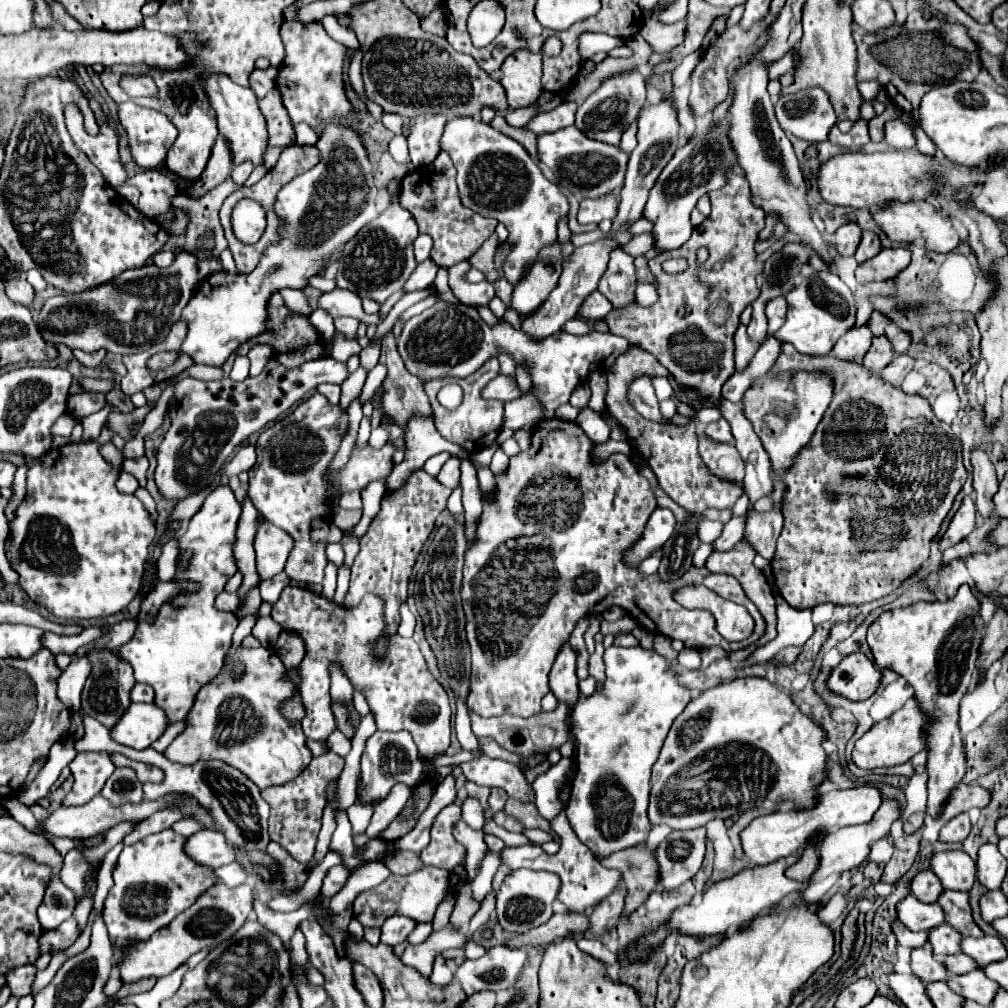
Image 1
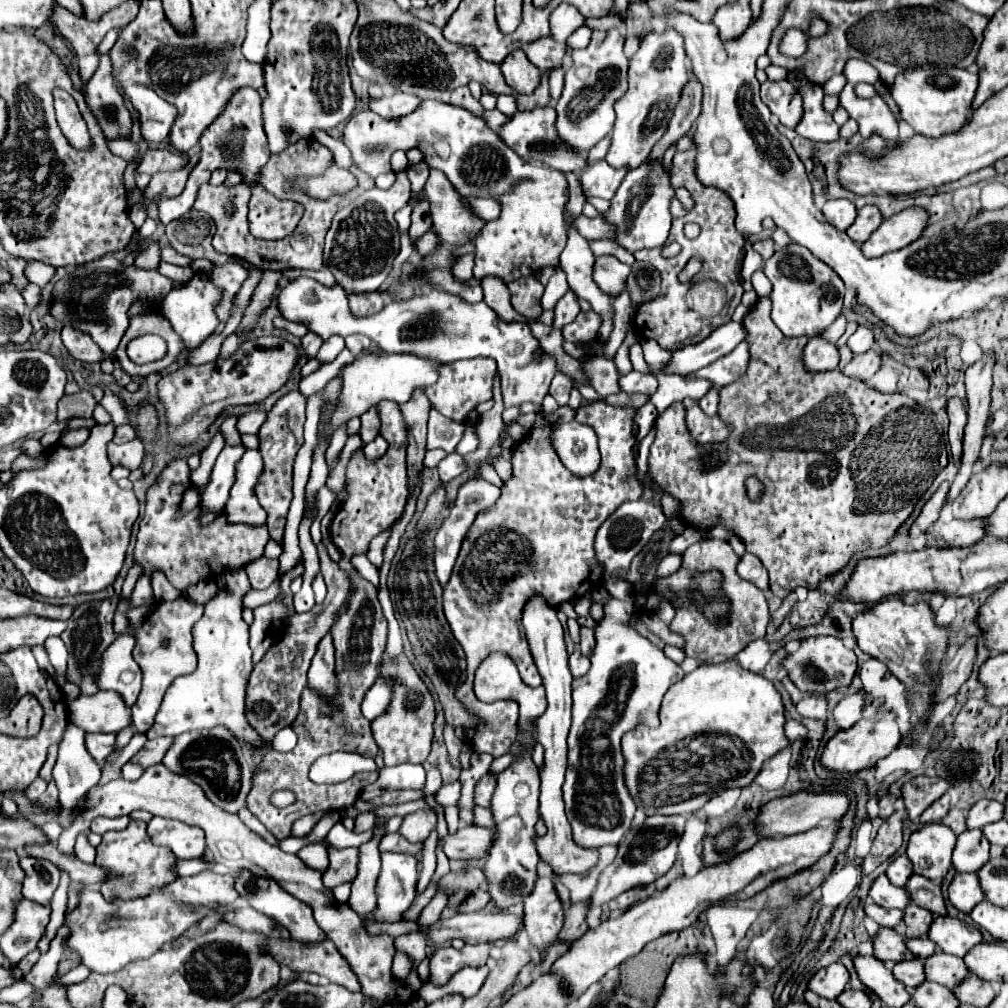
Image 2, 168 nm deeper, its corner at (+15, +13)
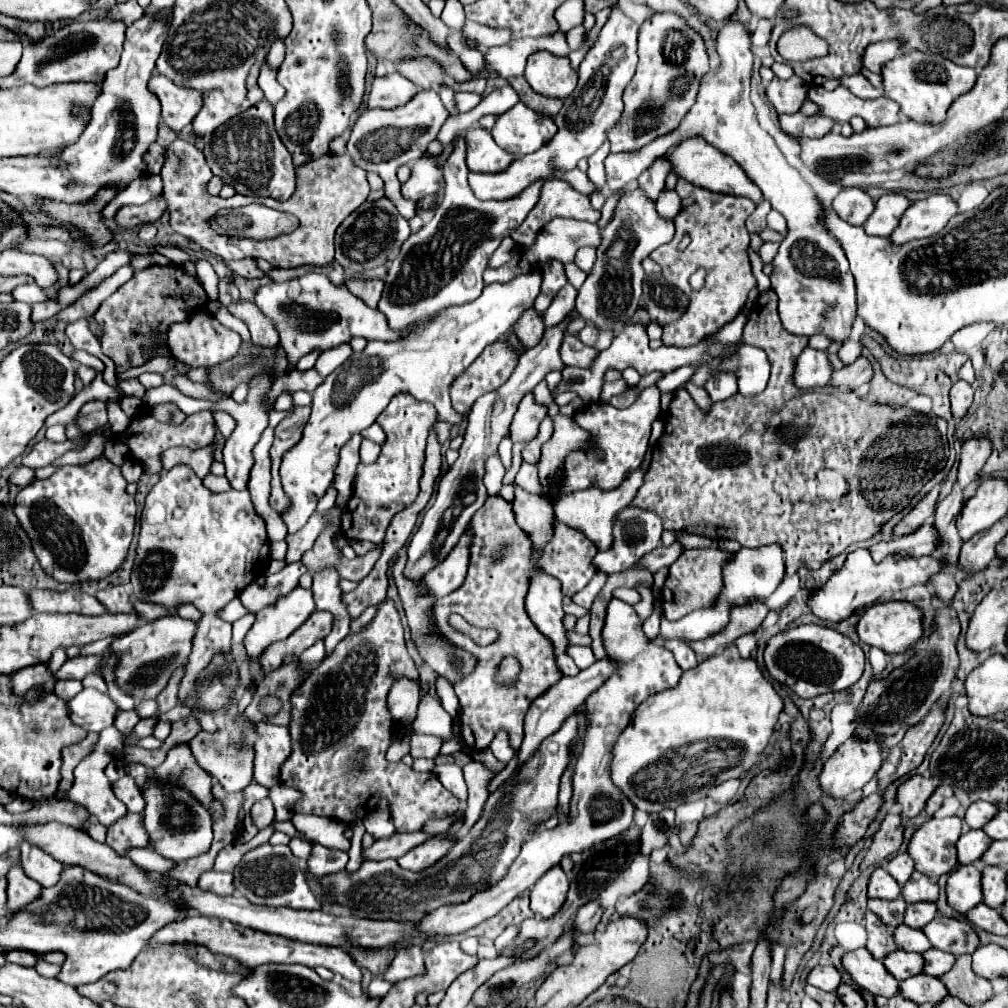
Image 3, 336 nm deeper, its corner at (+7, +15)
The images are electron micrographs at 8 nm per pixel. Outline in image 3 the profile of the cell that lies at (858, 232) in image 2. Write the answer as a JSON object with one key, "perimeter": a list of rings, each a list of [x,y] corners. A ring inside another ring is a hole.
{"perimeter":[[[887,192],[883,194],[877,204],[873,214],[867,218],[867,222],[863,224],[865,232],[869,236],[883,236],[889,238],[889,234],[893,232],[893,228],[897,226],[897,220],[901,218],[901,214],[907,210],[909,200],[901,194],[895,192]]]}

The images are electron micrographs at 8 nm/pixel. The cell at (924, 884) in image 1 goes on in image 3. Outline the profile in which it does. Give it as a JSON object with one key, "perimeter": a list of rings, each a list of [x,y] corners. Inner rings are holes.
{"perimeter":[[[897,854],[895,858],[891,858],[887,868],[889,868],[889,874],[891,874],[901,886],[903,886],[903,884],[911,878],[911,874],[915,872],[913,858],[907,856],[907,854]]]}

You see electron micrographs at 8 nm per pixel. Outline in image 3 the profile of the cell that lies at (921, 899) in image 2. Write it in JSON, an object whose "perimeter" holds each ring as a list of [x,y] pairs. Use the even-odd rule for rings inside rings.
{"perimeter":[[[913,872],[913,876],[909,878],[909,884],[903,886],[903,898],[907,904],[913,902],[937,902],[939,898],[939,886],[933,878],[921,874],[921,872]]]}

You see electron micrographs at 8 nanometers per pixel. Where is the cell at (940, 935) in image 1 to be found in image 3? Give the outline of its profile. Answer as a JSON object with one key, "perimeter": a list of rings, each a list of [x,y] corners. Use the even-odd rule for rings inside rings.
{"perimeter":[[[921,902],[921,904],[909,904],[907,912],[905,912],[905,924],[911,928],[925,928],[937,914],[935,904],[929,902]]]}

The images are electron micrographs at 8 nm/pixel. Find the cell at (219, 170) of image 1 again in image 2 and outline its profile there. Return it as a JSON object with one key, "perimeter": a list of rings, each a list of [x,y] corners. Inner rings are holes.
{"perimeter":[[[191,156],[189,166],[185,166],[183,170],[171,172],[171,174],[155,174],[151,178],[151,182],[147,184],[147,188],[143,190],[143,198],[175,198],[175,196],[179,196],[185,188],[189,172],[195,164],[197,164],[197,156]]]}

